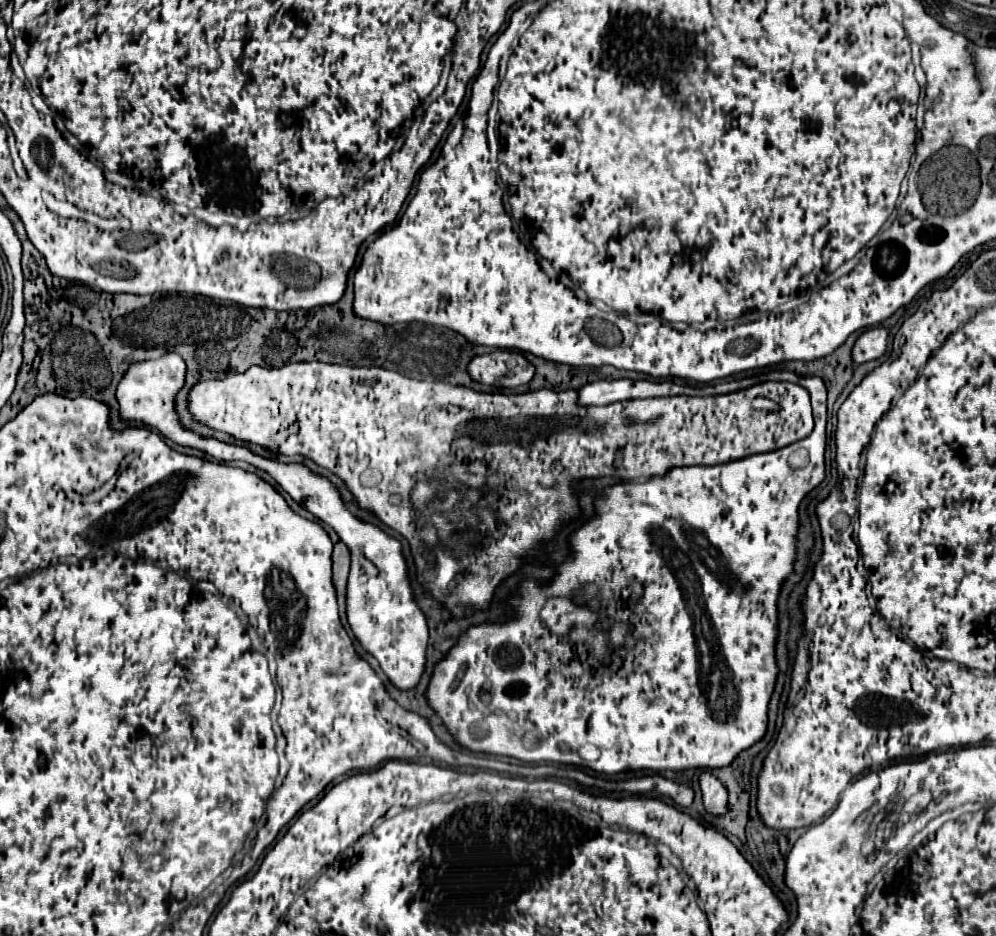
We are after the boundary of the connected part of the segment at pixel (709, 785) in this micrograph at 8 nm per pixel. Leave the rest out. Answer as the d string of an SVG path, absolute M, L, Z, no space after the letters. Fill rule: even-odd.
M705 771L701 775L699 783L701 783L701 791L703 791L705 811L711 813L713 817L723 817L725 813L729 813L727 789L723 787L723 783L717 777L713 777L709 771Z

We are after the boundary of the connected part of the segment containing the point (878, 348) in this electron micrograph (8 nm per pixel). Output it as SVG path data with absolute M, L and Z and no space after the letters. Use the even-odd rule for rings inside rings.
M875 327L875 329L861 333L851 349L853 365L861 365L865 361L879 359L887 349L887 335L889 331L885 327Z

